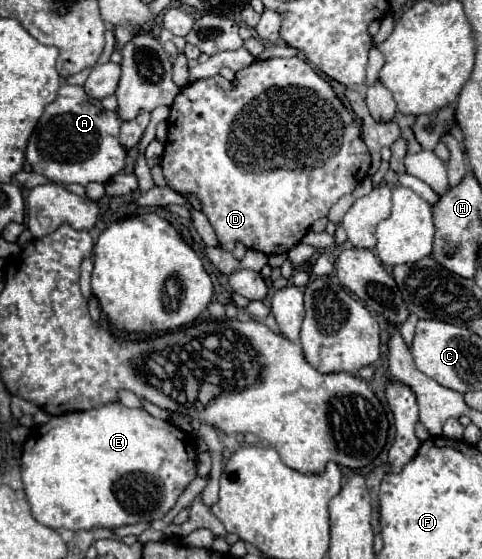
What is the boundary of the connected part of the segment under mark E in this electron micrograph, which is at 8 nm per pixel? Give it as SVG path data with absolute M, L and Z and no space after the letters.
M108 403L102 405L98 409L90 409L90 411L76 411L76 413L64 413L58 417L52 417L46 425L36 427L30 435L30 441L24 443L22 449L22 459L20 459L20 467L22 467L22 481L24 481L24 491L26 491L26 499L32 507L34 517L44 523L46 527L52 529L72 529L72 531L82 531L82 529L98 529L98 527L106 527L106 529L116 529L122 525L134 525L140 521L154 521L154 519L162 519L178 501L178 497L184 493L184 489L198 477L198 469L196 469L196 459L198 459L198 451L196 451L196 441L192 435L188 435L186 431L182 431L180 427L164 421L164 419L156 419L150 413L146 413L142 407L136 409L128 409L120 403Z

